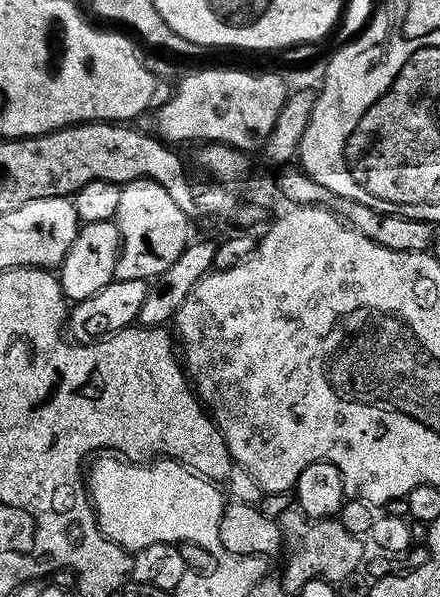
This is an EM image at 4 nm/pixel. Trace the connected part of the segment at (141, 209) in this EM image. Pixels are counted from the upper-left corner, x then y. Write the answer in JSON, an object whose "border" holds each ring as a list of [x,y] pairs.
{"border":[[[148,179],[126,184],[120,193],[120,208],[114,217],[121,250],[115,277],[118,281],[154,281],[167,272],[193,242],[192,220],[161,185]]]}

